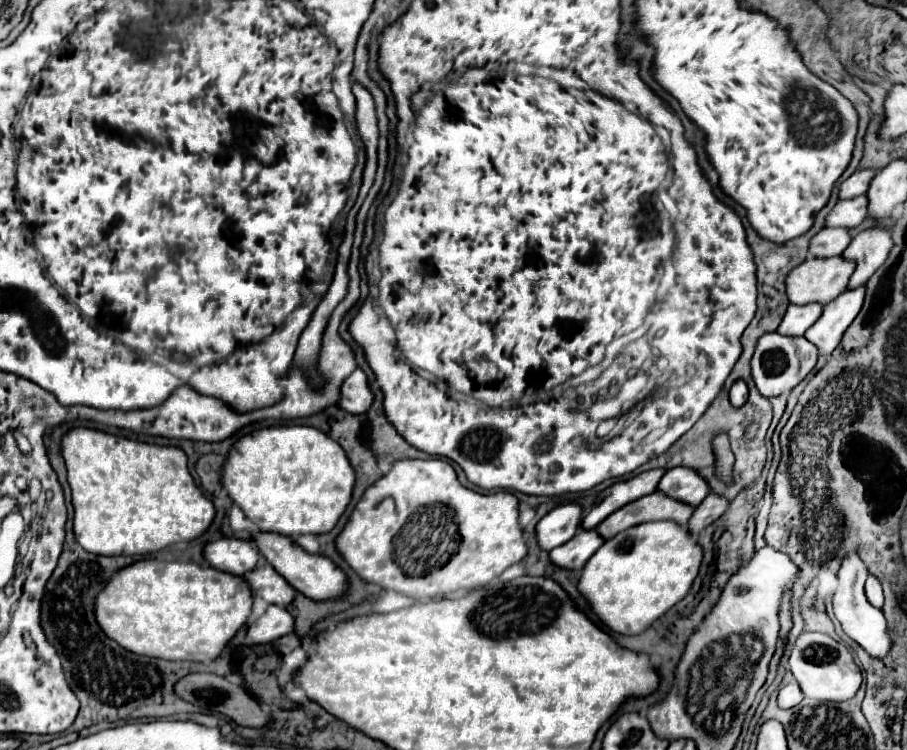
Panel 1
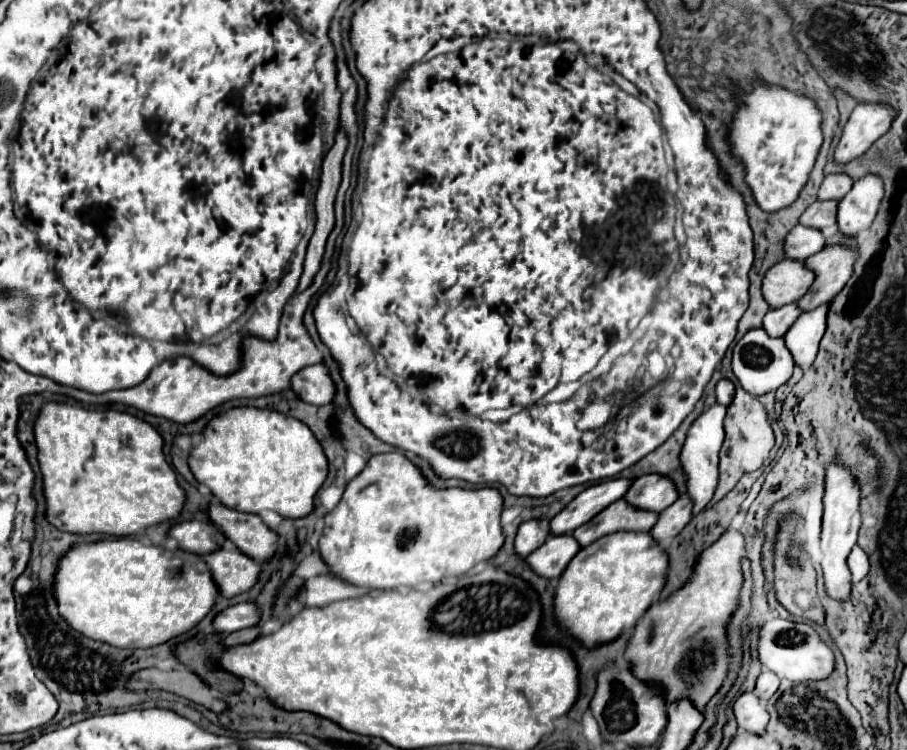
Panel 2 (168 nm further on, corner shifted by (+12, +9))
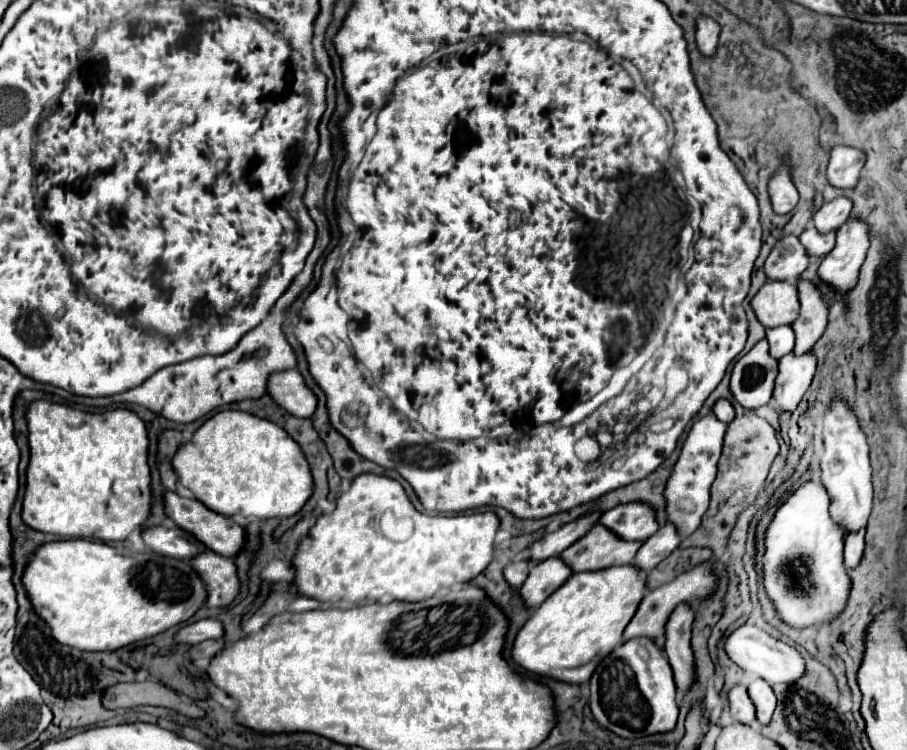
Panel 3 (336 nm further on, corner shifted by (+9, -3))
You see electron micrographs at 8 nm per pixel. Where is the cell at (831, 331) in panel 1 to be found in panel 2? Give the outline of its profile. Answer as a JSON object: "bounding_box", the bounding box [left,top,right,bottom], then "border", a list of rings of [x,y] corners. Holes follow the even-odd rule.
{"bounding_box":[785,303,831,369],"border":[[[831,303],[819,305],[819,309],[811,309],[811,313],[801,313],[799,319],[791,325],[791,329],[785,335],[787,347],[795,363],[801,365],[803,369],[809,367],[817,355],[819,341],[827,329],[829,305]]]}

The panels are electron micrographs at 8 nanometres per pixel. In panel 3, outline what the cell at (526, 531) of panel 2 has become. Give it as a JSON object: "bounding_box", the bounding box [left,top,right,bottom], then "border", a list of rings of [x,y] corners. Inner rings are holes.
{"bounding_box":[504,561,530,589],"border":[[[520,561],[520,563],[512,563],[504,569],[504,577],[506,577],[506,583],[514,589],[520,589],[522,583],[526,581],[530,569],[528,569],[528,561]]]}

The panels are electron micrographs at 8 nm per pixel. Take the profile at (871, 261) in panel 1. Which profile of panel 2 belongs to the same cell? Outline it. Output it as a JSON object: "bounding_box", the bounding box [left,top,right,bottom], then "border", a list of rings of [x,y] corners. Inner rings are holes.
{"bounding_box":[799,245,857,311],"border":[[[825,245],[819,253],[805,259],[805,265],[809,269],[815,269],[817,279],[811,289],[799,299],[799,307],[803,311],[811,311],[821,303],[831,301],[849,281],[855,257],[857,249],[849,245]]]}

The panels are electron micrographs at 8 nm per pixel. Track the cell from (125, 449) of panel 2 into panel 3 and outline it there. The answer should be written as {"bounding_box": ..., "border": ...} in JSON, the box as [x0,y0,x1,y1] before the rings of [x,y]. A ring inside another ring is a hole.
{"bounding_box":[22,399,152,541],"border":[[[36,399],[28,405],[26,423],[30,445],[30,465],[22,501],[22,519],[26,525],[62,537],[124,541],[134,529],[146,523],[152,503],[148,437],[144,421],[134,411],[112,409],[106,413],[84,413],[62,403]]]}

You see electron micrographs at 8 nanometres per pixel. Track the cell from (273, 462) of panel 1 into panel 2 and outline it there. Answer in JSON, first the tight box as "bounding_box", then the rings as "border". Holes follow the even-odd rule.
{"bounding_box":[189,407,329,519],"border":[[[237,407],[213,417],[203,433],[203,443],[191,451],[189,467],[195,479],[207,485],[229,509],[243,513],[261,513],[271,509],[285,519],[301,519],[313,513],[315,495],[329,475],[329,461],[307,425],[293,417],[283,417],[283,413],[255,407]]]}

